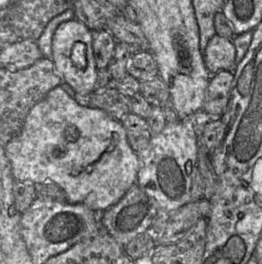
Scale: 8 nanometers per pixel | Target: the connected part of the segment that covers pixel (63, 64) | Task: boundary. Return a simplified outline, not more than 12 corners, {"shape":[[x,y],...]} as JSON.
{"shape":[[76,18],[60,23],[52,58],[76,93],[95,90],[93,31]]}

